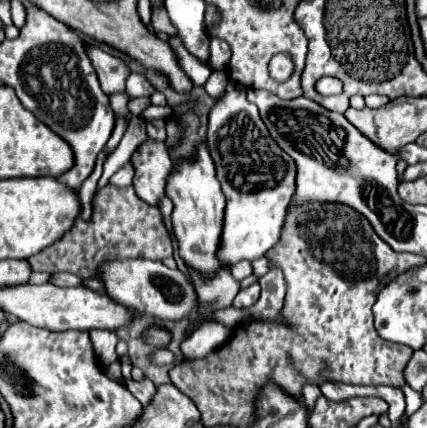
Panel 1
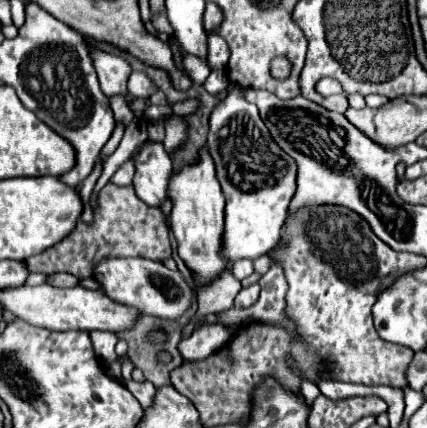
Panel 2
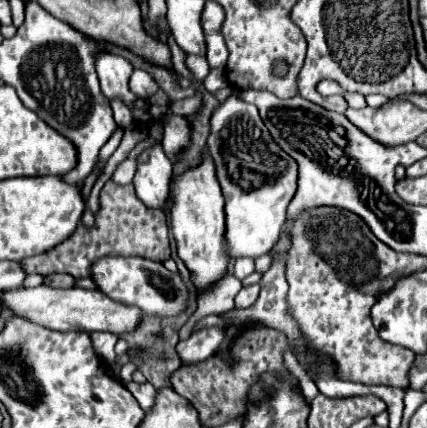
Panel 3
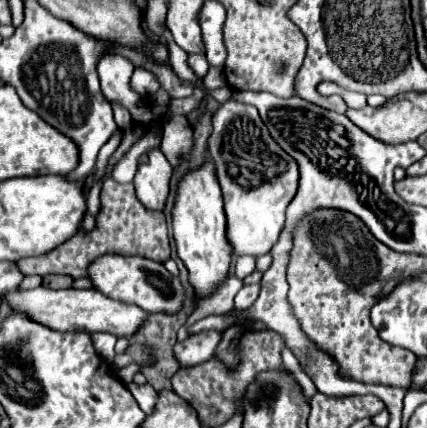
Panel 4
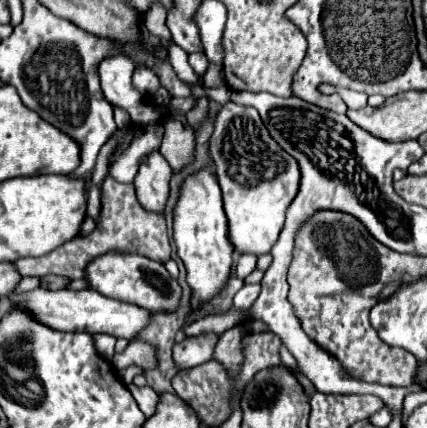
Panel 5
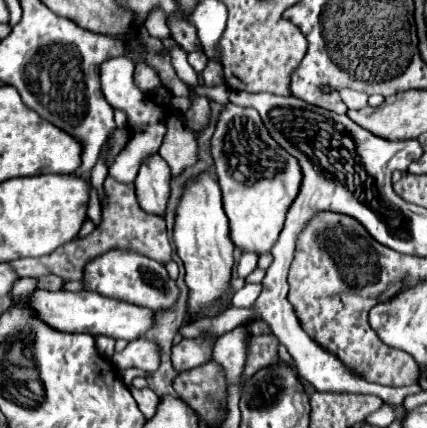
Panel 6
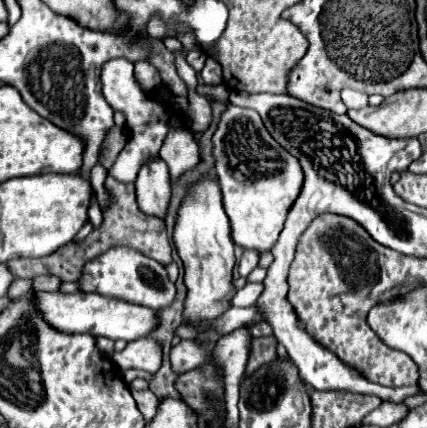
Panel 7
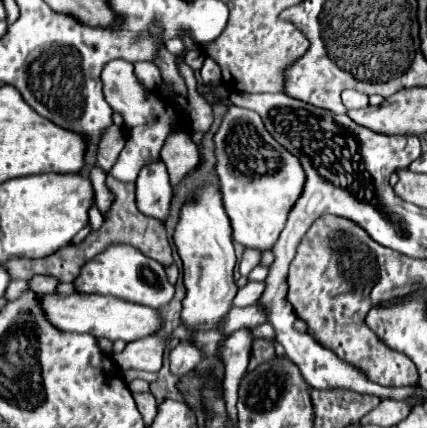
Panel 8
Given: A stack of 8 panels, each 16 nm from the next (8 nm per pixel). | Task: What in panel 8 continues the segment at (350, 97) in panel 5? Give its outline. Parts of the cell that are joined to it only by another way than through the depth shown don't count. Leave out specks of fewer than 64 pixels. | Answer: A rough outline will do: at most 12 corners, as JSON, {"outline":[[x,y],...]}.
{"outline":[[344,90],[342,102],[348,110],[366,108],[368,96]]}

